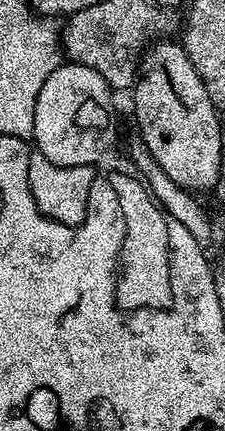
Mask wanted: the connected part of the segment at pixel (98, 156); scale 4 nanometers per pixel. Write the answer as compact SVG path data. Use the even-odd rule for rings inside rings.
M63 62L48 75L42 89L39 90L31 137L34 147L55 165L91 165L98 176L106 176L111 169L115 169L129 181L131 190L138 191L149 203L151 210L164 215L164 207L159 198L153 194L152 188L140 170L114 149L117 132L113 122L111 95L113 95L112 89L98 71L82 64Z

